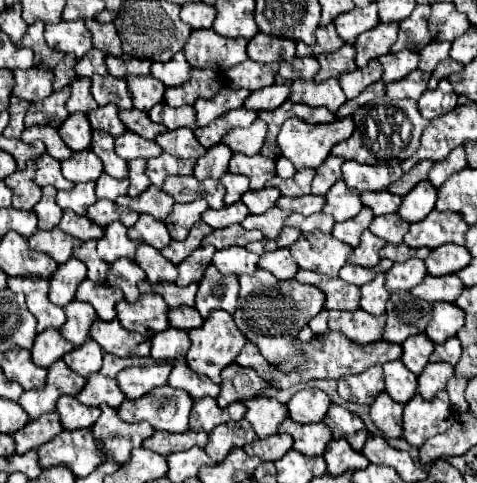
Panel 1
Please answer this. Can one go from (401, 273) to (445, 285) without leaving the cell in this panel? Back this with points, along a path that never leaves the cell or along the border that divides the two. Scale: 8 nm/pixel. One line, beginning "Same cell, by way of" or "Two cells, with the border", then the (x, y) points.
Two cells, with the border (411, 291), (417, 284), (420, 284), (420, 281), (423, 281), (423, 278), (428, 273)

